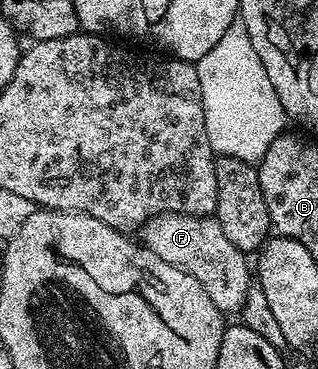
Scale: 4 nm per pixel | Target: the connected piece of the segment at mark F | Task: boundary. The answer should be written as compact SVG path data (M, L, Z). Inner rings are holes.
M164 210L162 214L149 215L140 227L140 234L145 249L155 252L159 260L167 260L167 264L175 264L175 268L195 276L222 314L232 315L232 310L233 313L240 311L245 305L251 285L251 262L245 259L248 258L246 251L237 250L235 244L227 240L216 217Z

